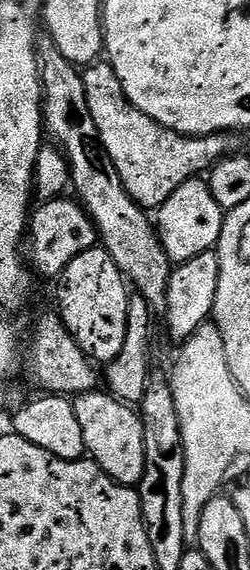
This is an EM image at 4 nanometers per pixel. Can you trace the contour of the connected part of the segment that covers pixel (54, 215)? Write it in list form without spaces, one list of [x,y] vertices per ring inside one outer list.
[[[64,197],[48,203],[39,203],[30,212],[29,234],[25,239],[25,255],[29,260],[30,270],[38,278],[40,275],[43,279],[58,280],[63,270],[69,265],[69,261],[73,261],[73,257],[81,257],[81,253],[96,246],[96,243],[95,223],[82,203],[74,198]]]

